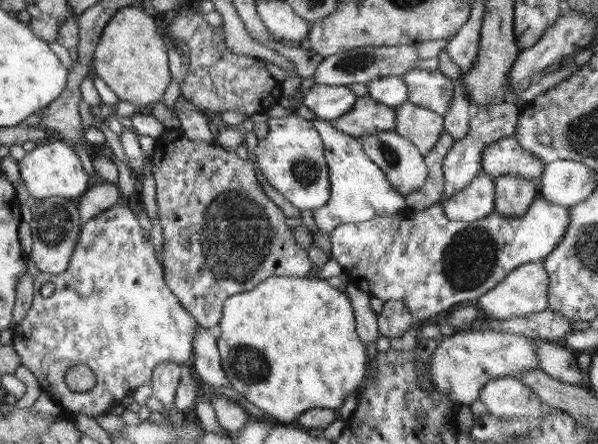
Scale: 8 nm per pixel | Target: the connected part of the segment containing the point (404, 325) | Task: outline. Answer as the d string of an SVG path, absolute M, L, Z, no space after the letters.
M385 301L378 314L378 331L382 336L400 338L416 322L402 301Z

